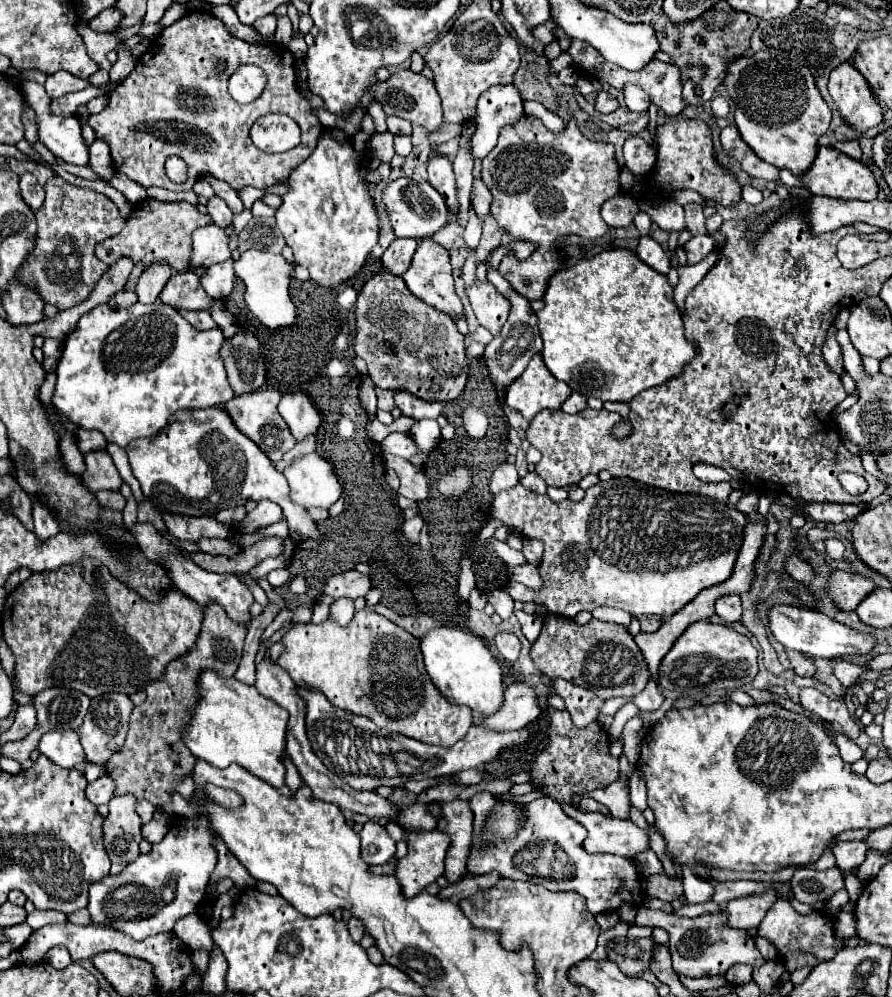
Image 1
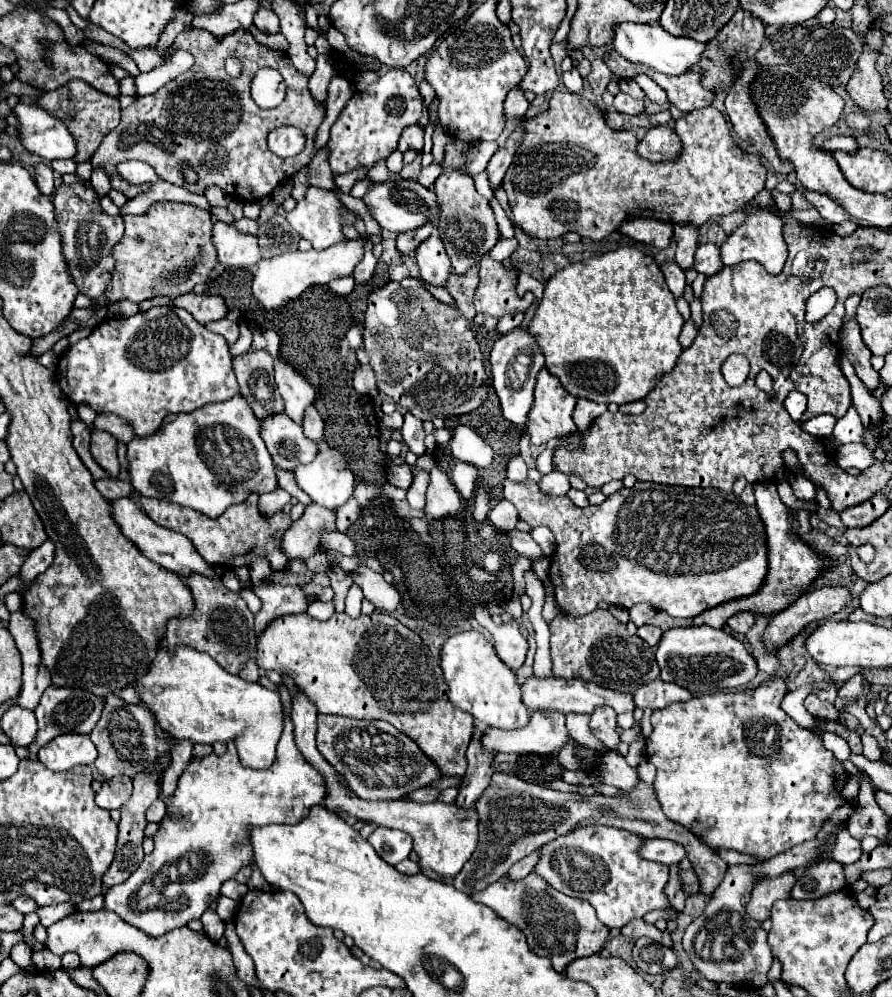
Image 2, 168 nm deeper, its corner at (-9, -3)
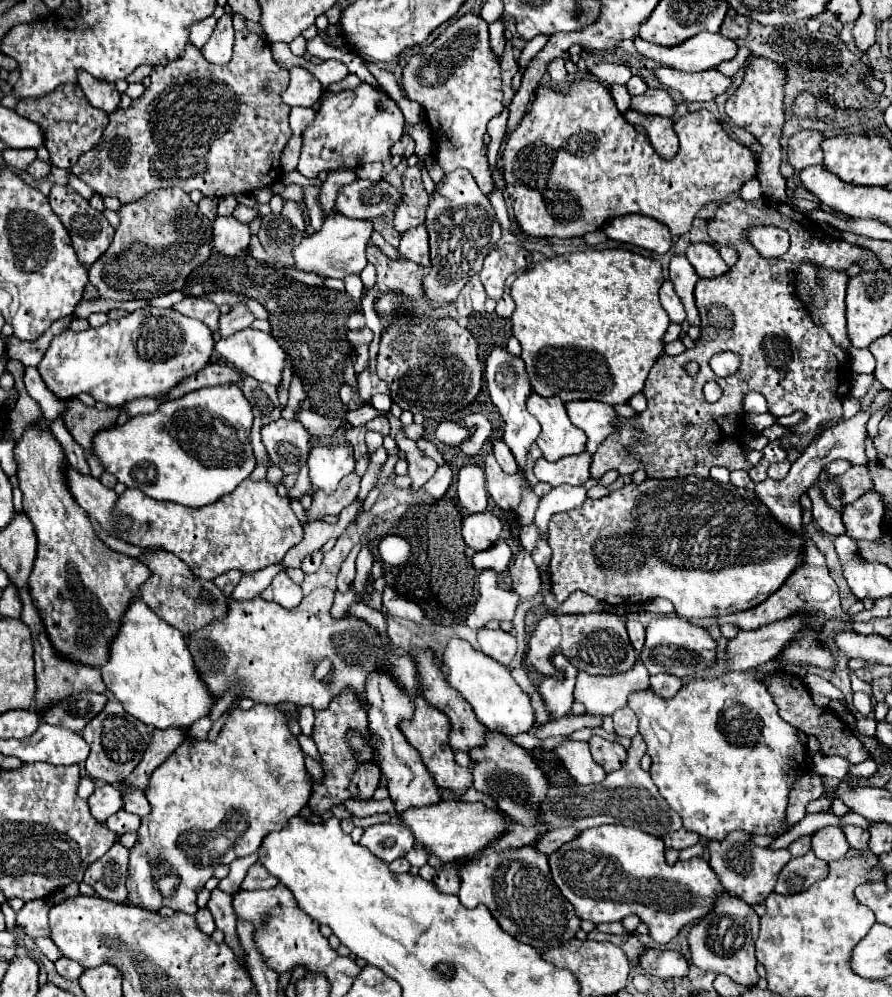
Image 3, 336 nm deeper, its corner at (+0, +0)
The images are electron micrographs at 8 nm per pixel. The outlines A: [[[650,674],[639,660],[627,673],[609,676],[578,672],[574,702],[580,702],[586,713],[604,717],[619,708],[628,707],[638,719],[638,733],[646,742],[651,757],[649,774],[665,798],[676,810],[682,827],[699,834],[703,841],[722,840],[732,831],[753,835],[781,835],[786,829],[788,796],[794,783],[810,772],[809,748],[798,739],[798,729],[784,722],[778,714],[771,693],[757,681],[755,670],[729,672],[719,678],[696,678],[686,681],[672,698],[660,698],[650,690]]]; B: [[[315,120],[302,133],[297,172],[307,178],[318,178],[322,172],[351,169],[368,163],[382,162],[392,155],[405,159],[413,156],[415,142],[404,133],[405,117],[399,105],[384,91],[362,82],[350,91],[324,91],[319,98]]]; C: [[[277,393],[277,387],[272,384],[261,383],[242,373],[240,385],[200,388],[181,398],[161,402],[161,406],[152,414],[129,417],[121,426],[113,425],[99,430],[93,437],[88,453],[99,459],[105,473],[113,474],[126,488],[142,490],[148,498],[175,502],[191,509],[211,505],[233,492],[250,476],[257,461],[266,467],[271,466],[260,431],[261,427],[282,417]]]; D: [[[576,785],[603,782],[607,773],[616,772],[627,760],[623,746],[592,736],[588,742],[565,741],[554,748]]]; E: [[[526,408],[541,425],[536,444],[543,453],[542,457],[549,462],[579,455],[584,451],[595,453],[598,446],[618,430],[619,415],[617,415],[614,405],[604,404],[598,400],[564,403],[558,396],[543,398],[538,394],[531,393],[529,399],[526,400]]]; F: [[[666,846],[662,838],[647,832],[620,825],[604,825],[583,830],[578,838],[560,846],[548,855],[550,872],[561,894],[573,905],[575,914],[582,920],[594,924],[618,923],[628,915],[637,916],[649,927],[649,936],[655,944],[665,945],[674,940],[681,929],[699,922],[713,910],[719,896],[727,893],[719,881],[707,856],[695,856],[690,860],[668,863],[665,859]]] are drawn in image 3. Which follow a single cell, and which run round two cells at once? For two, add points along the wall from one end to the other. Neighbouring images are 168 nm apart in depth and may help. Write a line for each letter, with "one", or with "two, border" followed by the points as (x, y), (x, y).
A: two, border (649, 689), (645, 688), (634, 691), (627, 698), (627, 706)
B: two, border (404, 133), (390, 147), (389, 153), (391, 155)
C: two, border (240, 385), (240, 390), (250, 404), (253, 415), (249, 439), (256, 461)
D: two, border (588, 742), (591, 757), (606, 773)
E: two, border (565, 403), (564, 407), (568, 419), (587, 438), (586, 450)
F: one

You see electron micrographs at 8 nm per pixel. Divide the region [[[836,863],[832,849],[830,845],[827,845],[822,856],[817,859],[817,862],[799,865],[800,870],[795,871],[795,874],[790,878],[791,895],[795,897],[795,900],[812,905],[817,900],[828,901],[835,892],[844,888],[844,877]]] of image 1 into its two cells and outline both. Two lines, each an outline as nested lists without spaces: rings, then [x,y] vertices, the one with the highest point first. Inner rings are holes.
[[[827,845],[822,856],[817,859],[817,862],[813,862],[813,864],[799,865],[799,868],[823,871],[829,870],[829,868],[835,868],[836,863],[832,849],[830,848],[830,845]]]
[[[837,866],[823,871],[800,868],[790,878],[791,895],[795,900],[807,905],[812,905],[817,900],[828,901],[835,892],[844,888],[843,880],[844,877]]]

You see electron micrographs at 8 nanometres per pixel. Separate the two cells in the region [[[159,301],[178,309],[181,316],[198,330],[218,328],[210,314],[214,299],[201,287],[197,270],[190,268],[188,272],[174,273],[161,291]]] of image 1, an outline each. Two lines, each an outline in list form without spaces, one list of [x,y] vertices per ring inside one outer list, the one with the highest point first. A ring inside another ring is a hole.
[[[192,268],[188,272],[174,273],[168,278],[159,301],[175,309],[188,311],[210,311],[214,303],[213,297],[201,287],[199,272]]]
[[[178,309],[179,313],[191,326],[194,326],[198,330],[207,331],[214,328],[218,328],[217,323],[214,322],[210,311],[188,311]]]

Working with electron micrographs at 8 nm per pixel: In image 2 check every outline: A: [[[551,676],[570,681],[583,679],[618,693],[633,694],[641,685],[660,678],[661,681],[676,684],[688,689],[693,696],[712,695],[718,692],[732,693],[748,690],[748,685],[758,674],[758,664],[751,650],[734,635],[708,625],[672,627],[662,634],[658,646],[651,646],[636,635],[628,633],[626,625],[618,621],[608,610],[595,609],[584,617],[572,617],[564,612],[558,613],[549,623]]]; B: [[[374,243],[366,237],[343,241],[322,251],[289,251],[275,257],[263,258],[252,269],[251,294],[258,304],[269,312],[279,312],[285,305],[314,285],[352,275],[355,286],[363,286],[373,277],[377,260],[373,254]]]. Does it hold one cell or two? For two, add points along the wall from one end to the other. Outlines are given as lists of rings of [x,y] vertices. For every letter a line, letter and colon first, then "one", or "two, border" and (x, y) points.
A: two, border (657, 646), (654, 656), (659, 669), (659, 677)
B: two, border (364, 239), (362, 241), (364, 243), (364, 252), (351, 272), (352, 274)

